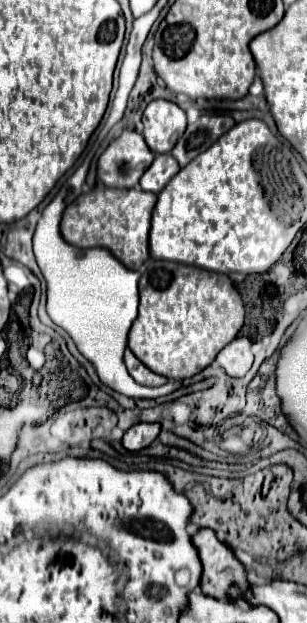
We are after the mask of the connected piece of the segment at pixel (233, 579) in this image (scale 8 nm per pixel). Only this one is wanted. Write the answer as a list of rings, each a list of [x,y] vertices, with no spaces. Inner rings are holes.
[[[200,529],[200,533],[196,533],[194,537],[194,545],[198,547],[198,553],[202,557],[202,591],[210,597],[216,597],[216,599],[222,599],[222,601],[232,601],[232,603],[238,603],[238,601],[246,601],[246,593],[250,593],[250,581],[248,581],[248,571],[246,567],[238,561],[238,557],[234,555],[234,551],[218,541],[216,533],[210,531],[210,529]]]

